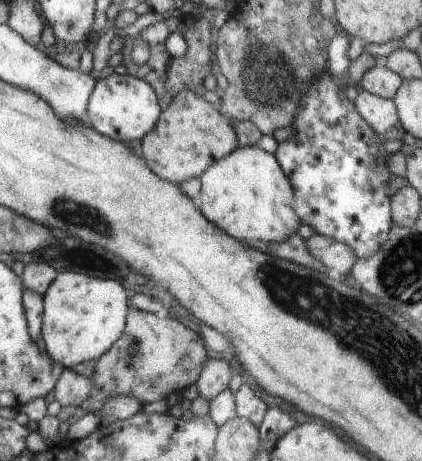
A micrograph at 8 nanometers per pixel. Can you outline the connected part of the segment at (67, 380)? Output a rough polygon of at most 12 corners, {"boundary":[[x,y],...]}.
{"boundary":[[65,368],[53,391],[62,407],[79,408],[94,394],[92,377]]}

